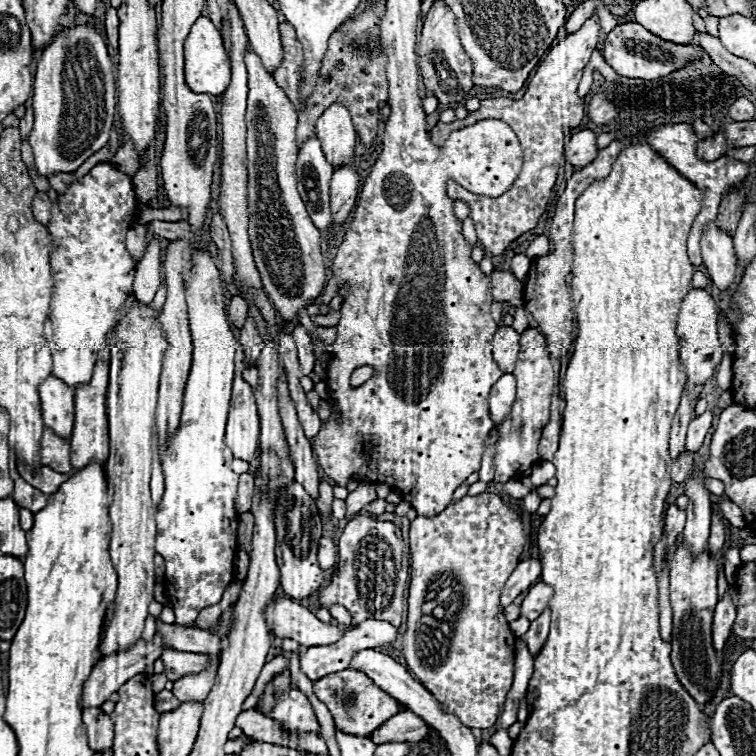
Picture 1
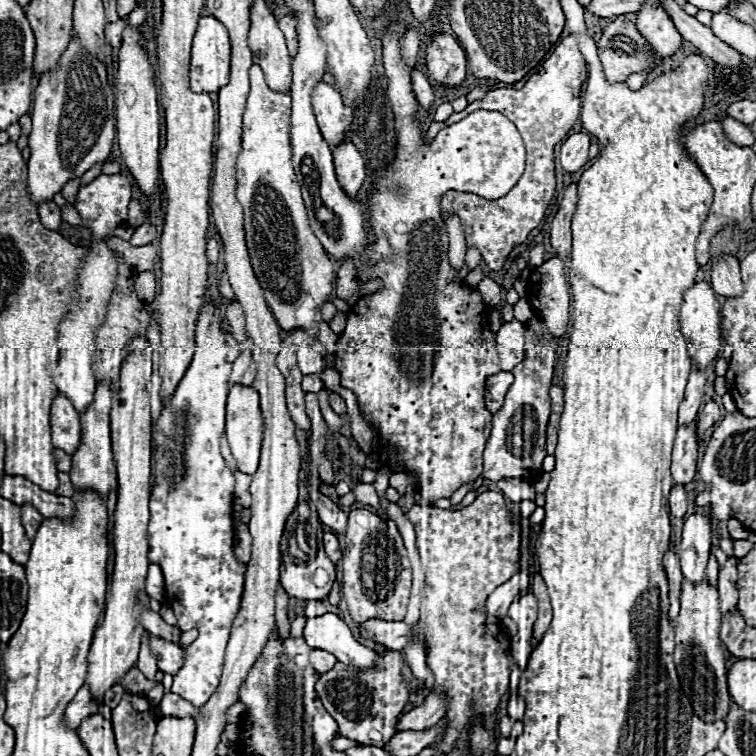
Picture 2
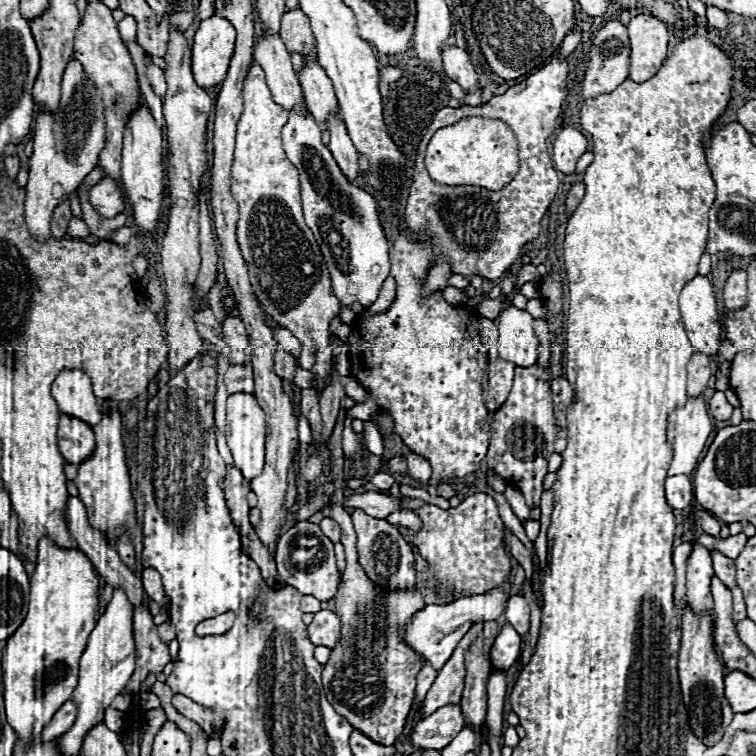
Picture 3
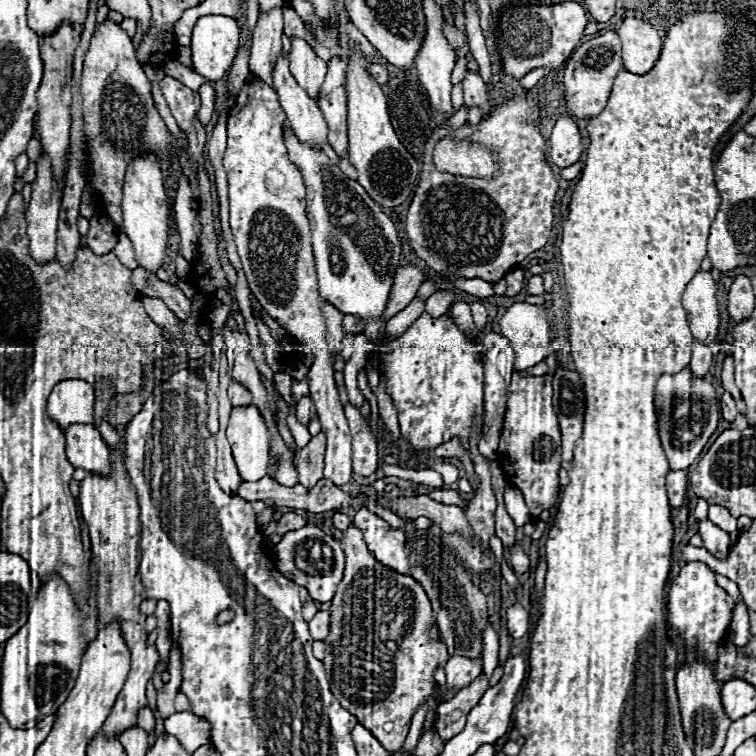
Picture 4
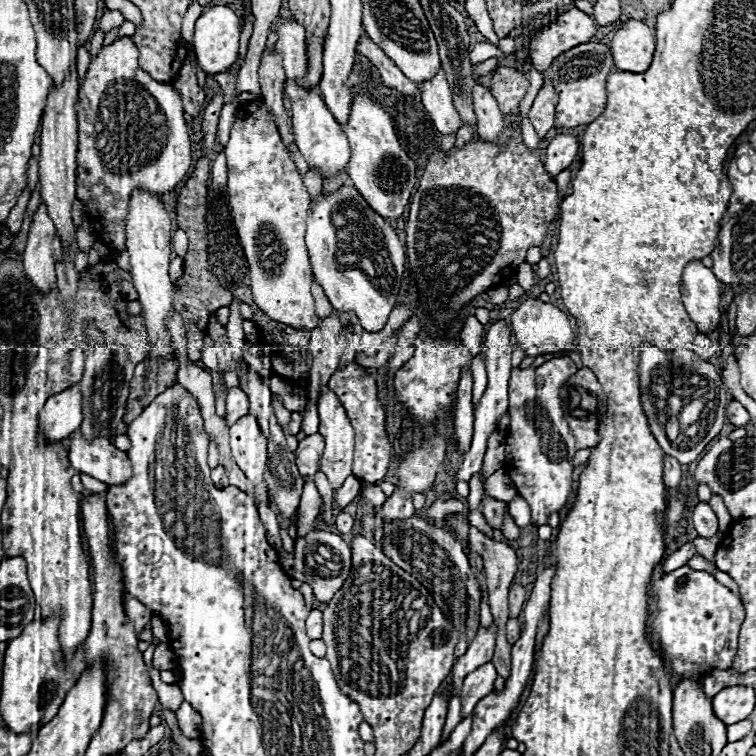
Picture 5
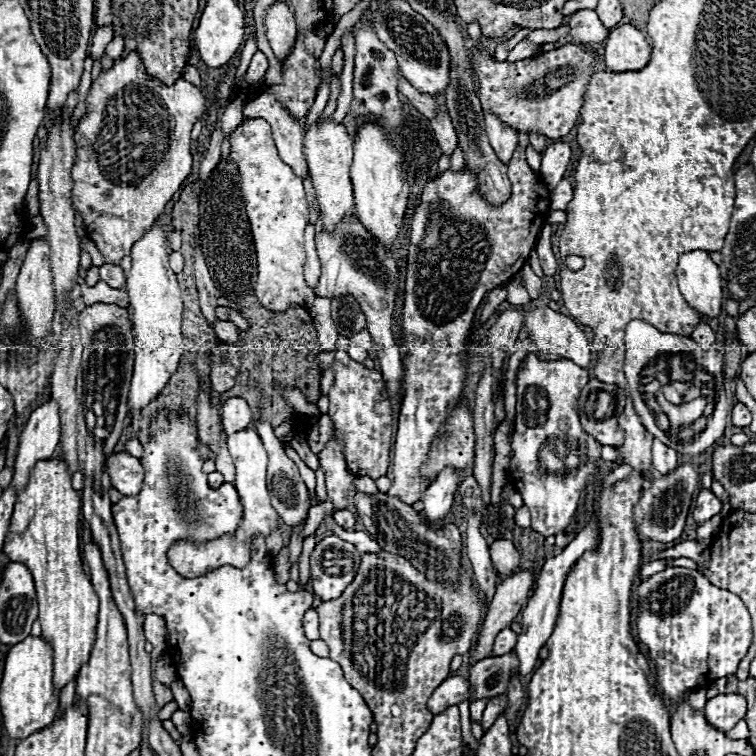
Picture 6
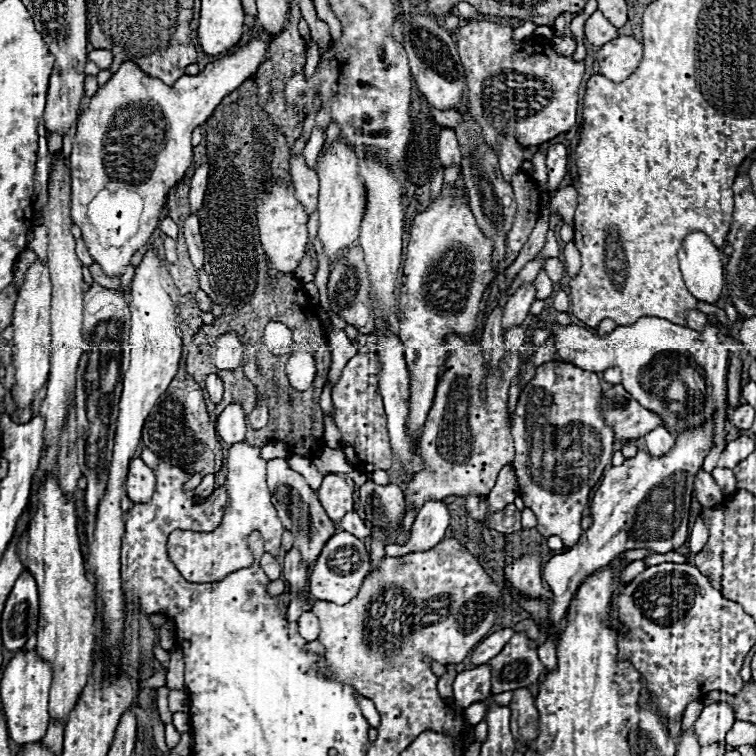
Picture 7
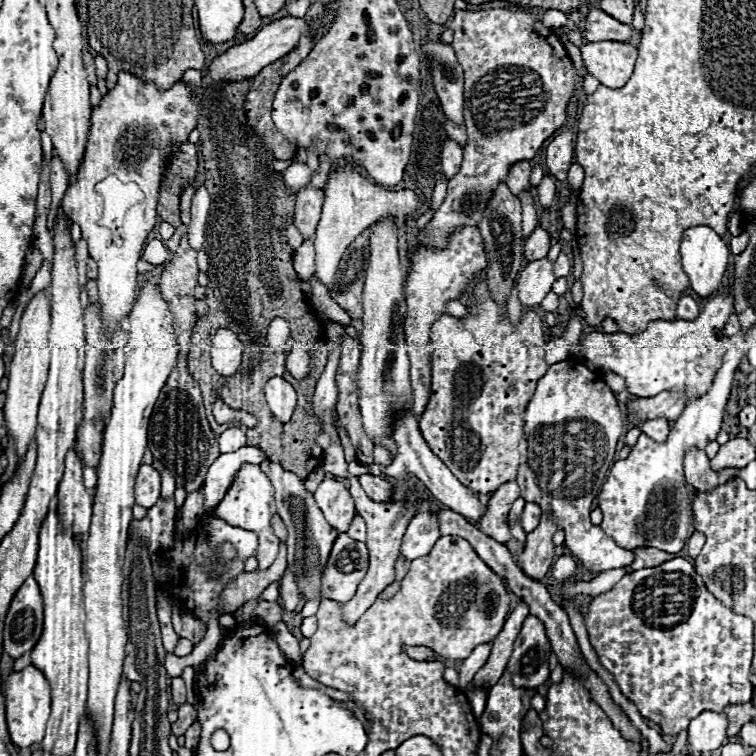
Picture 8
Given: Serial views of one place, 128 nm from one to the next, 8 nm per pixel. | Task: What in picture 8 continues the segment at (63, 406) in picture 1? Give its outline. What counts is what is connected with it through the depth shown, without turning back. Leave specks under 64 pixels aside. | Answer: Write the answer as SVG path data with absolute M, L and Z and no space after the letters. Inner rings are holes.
M142 464L136 476L136 504L142 508L152 508L160 500L162 478L158 470Z

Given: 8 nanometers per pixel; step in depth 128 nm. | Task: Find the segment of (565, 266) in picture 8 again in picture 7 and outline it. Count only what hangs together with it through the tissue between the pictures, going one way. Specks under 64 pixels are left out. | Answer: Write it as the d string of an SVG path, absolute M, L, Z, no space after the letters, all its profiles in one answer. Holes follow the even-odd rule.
M550 258L550 260L546 262L544 270L548 272L548 276L550 276L552 282L560 282L560 278L562 278L562 274L564 274L564 266L562 266L562 262L560 262L558 258Z

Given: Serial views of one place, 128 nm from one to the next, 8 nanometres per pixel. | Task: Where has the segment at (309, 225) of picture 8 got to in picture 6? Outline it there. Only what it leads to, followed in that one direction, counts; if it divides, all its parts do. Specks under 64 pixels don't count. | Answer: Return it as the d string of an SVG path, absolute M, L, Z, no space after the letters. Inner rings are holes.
M262 94L244 106L246 118L264 118L272 128L272 138L276 142L278 154L284 164L288 164L298 178L308 176L308 162L302 152L302 126L296 122L270 94Z

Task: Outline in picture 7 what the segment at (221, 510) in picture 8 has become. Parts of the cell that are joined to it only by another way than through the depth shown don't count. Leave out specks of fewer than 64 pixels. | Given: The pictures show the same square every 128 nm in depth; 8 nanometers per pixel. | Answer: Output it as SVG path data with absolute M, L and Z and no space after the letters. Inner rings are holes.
M238 442L228 448L228 506L224 512L222 524L212 534L190 534L186 530L172 532L168 538L168 554L170 560L178 566L180 574L196 584L218 582L228 574L246 568L254 562L252 552L246 544L250 532L258 530L264 538L264 550L274 558L280 554L280 536L284 526L276 516L276 508L272 504L272 494L266 484L266 462L260 458L260 448L250 446L246 442Z

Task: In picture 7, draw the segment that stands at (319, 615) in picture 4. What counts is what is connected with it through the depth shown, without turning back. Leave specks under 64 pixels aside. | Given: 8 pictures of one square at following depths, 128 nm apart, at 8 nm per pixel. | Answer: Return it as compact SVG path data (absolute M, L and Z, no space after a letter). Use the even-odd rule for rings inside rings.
M304 612L298 620L298 630L300 630L300 636L306 640L306 642L312 642L318 638L320 634L320 624L318 624L318 618L312 614L312 612Z

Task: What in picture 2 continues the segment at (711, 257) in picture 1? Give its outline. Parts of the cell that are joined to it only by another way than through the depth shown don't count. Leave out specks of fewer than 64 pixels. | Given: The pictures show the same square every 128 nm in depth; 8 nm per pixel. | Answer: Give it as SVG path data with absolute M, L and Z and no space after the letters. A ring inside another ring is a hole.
M724 256L718 264L712 264L712 288L726 298L738 298L742 294L740 262L734 256Z

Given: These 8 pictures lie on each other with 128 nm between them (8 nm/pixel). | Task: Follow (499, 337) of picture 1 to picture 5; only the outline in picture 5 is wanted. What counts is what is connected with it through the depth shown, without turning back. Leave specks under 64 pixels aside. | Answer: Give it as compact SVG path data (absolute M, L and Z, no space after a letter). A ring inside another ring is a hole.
M526 300L520 304L520 308L512 314L512 332L518 348L522 348L528 356L542 356L554 350L574 352L578 346L578 338L568 316L560 308L552 304L544 304L540 300Z

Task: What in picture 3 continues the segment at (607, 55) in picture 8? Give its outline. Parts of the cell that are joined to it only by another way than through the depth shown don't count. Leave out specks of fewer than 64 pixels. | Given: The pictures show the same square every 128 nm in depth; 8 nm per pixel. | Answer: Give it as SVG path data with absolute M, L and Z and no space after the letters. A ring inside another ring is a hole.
M634 16L626 24L631 44L629 78L634 82L646 82L658 72L668 52L668 30L654 16Z

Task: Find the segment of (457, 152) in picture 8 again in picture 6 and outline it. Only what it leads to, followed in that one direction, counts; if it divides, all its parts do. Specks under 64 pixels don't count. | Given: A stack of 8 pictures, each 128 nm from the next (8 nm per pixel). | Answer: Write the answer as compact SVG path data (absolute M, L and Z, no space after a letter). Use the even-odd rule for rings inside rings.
M442 112L434 120L430 120L430 124L432 124L434 132L436 132L436 140L438 140L438 146L442 148L442 154L450 156L458 146L458 138L456 138L454 126L450 122L450 116Z

